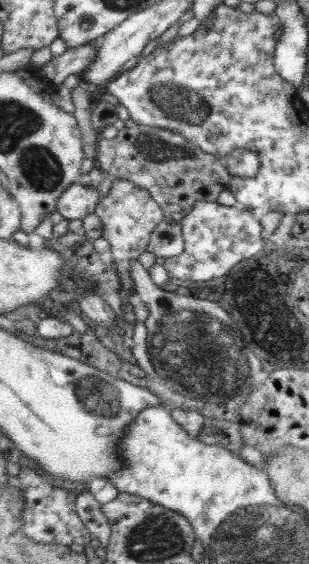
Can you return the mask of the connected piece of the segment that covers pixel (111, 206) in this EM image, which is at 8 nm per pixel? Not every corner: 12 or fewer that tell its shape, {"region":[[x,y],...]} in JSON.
{"region":[[112,178],[94,212],[121,278],[123,322],[131,261],[146,252],[165,214],[130,180]]}

